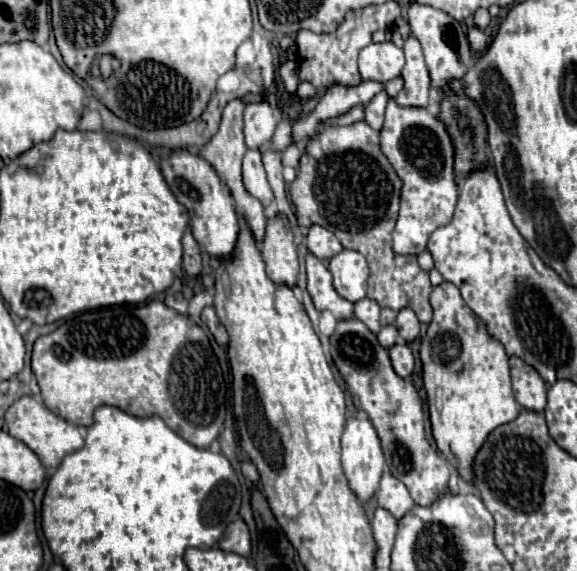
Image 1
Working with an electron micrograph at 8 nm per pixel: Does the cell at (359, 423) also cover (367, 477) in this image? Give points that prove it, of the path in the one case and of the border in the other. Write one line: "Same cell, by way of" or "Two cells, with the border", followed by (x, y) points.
Same cell, by way of (376, 460)

